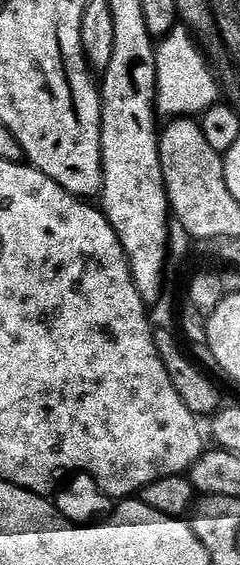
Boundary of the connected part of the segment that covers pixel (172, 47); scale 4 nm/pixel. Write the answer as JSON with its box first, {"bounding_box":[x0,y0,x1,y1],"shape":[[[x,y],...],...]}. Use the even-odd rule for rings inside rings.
{"bounding_box":[156,26,217,118],"shape":[[[177,26],[159,37],[156,53],[156,103],[157,113],[164,118],[177,116],[199,117],[201,112],[217,103],[216,80],[204,61],[205,53],[195,44],[193,33],[187,27]]]}

